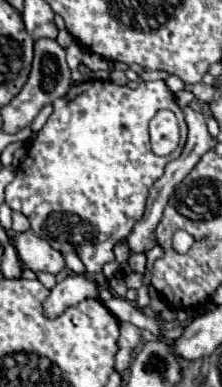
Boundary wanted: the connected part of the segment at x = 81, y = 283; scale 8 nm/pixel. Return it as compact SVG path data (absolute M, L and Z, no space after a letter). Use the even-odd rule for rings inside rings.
M69 275L61 279L43 301L45 317L57 319L65 309L81 303L83 299L97 297L97 287L87 275Z

